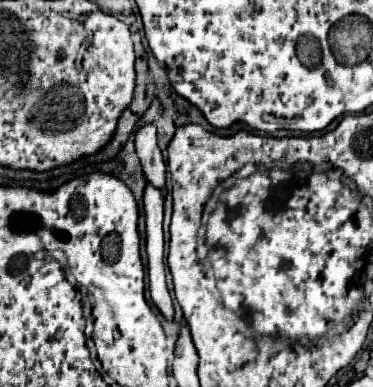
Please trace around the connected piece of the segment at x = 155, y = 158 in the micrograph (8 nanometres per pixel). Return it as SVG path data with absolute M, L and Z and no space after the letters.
M147 123L137 127L135 131L135 149L141 159L145 179L163 191L165 195L165 161L157 147L155 139L155 123Z

